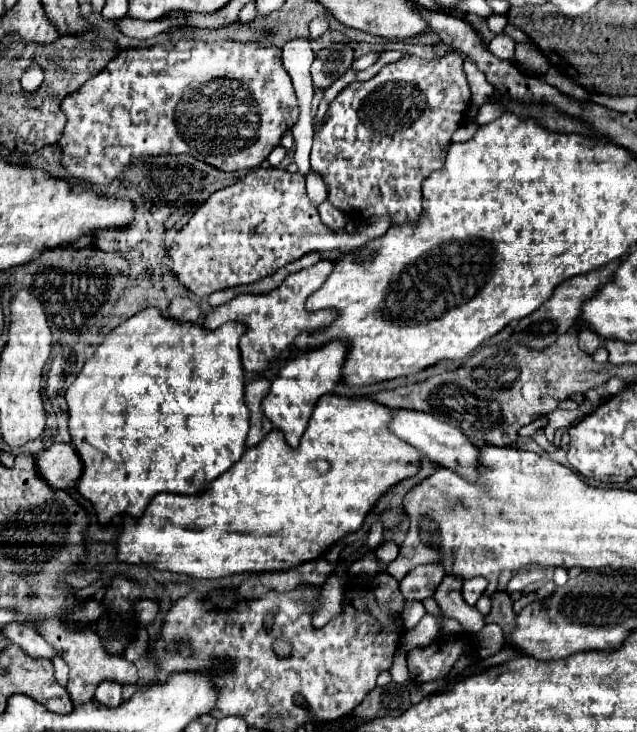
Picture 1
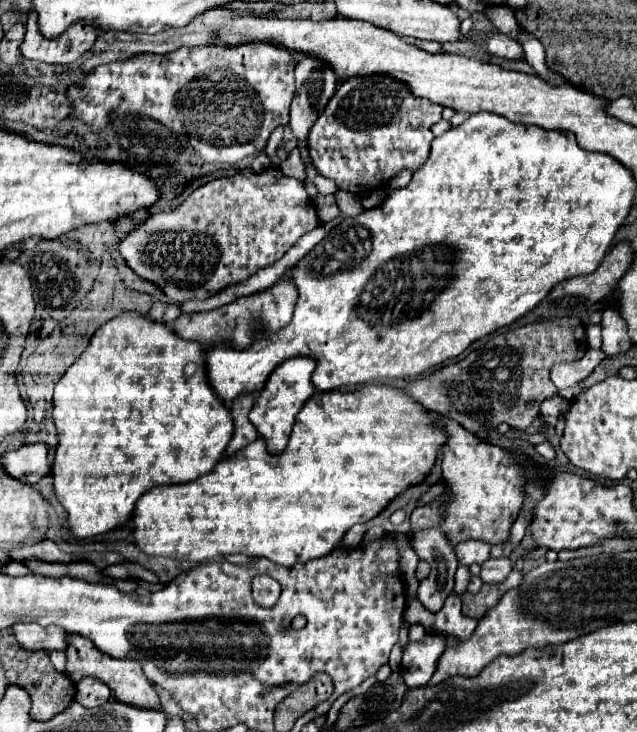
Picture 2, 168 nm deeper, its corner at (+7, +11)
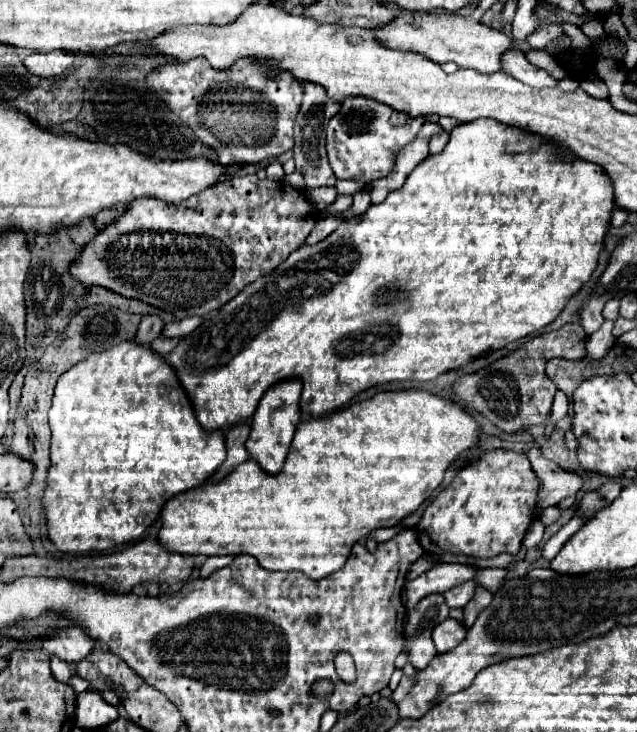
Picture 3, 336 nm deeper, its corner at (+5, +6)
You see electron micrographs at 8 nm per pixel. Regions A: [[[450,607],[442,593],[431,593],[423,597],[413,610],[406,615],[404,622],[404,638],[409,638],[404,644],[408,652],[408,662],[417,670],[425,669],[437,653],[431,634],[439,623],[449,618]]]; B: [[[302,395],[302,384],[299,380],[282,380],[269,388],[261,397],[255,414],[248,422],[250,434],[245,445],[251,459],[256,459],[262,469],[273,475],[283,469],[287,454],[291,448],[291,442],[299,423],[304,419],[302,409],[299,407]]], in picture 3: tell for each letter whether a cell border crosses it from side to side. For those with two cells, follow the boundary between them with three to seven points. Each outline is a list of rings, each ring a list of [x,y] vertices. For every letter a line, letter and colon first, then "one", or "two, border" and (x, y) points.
A: one
B: one

